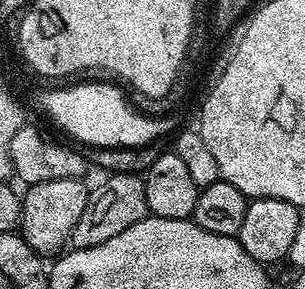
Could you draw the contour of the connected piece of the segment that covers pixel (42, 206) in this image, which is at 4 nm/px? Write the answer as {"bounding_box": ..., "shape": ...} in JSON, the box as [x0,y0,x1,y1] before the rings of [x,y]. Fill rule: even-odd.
{"bounding_box":[19,179,90,257],"shape":[[[63,179],[33,183],[23,192],[20,200],[19,234],[28,242],[30,249],[41,257],[55,256],[63,243],[72,238],[72,230],[86,208],[90,192],[84,179]]]}

